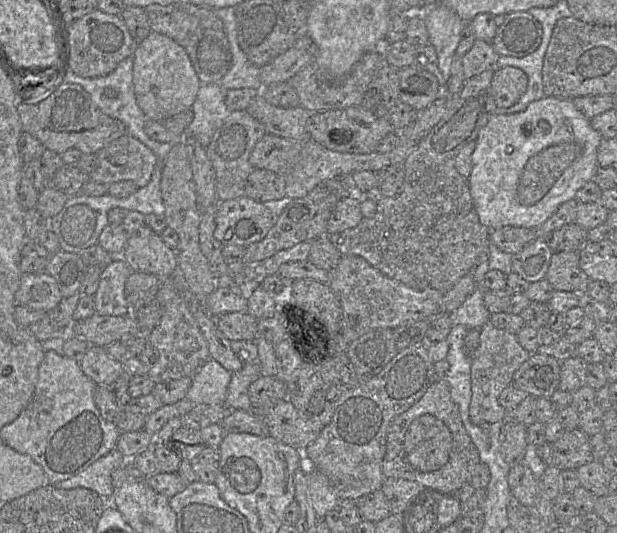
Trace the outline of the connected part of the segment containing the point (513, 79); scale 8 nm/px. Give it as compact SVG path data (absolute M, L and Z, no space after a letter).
M505 66L495 68L491 81L492 96L498 108L515 105L526 92L528 76L520 68Z

